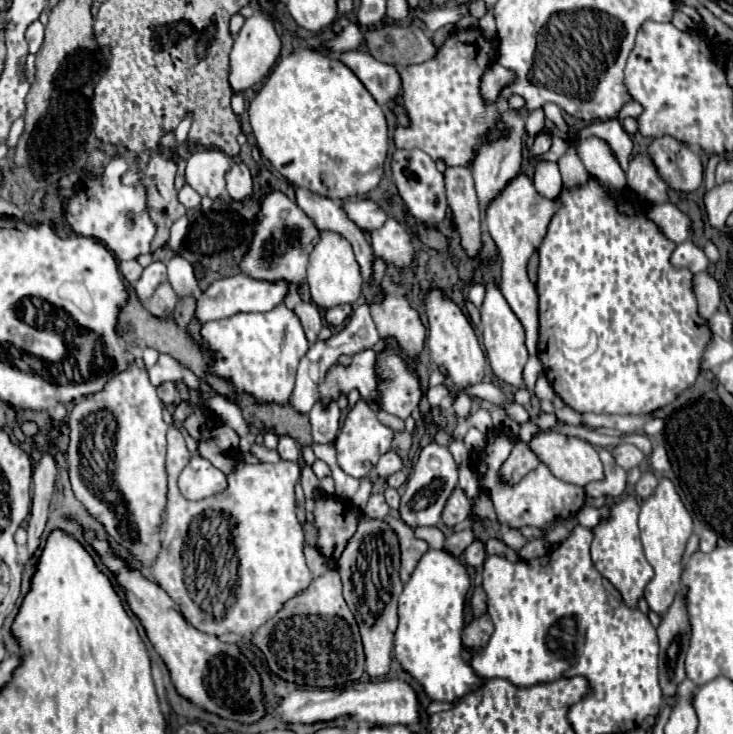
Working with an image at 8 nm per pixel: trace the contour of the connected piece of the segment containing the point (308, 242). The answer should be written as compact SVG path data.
M271 192L261 202L261 214L257 218L255 238L249 248L249 254L239 264L239 270L253 278L289 280L291 286L295 286L297 290L297 286L305 282L307 258L315 242L319 242L319 230L313 226L311 218L307 218L307 214L303 214L303 210L299 210L299 206L291 202L285 194Z

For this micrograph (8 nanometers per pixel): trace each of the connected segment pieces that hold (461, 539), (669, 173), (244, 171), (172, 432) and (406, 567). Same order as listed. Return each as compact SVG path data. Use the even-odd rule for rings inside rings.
M461 530L461 532L451 532L447 538L445 538L445 550L449 554L453 554L455 558L463 558L463 552L465 548L473 542L473 532L471 530Z
M661 136L649 144L647 152L655 158L659 174L667 176L667 184L671 188L693 192L701 186L703 162L689 144L675 140L673 136Z
M233 164L227 172L227 192L233 200L243 200L253 194L253 178L245 164Z
M175 426L167 430L166 471L169 474L169 494L167 494L167 512L163 526L163 542L159 560L155 560L151 574L153 580L177 602L181 614L193 624L197 630L207 634L251 634L255 632L267 618L275 616L275 612L293 598L297 592L305 590L311 582L311 572L303 558L303 530L295 516L295 494L293 486L301 476L301 468L297 462L279 460L277 464L247 464L239 458L235 470L227 474L227 488L205 500L185 500L181 492L177 492L177 478L187 466L187 446L185 438ZM217 514L229 514L233 518L233 530L229 536L217 536Z
M385 516L383 522L387 522L397 538L399 538L399 548L401 548L401 582L407 582L413 568L417 566L419 558L427 552L427 542L425 540L419 540L417 536L413 536L413 530L407 530L407 526L403 526L401 520L397 518L391 518L391 516Z

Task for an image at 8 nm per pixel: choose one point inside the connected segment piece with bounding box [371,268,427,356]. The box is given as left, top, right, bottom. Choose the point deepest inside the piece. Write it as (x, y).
(394, 318)

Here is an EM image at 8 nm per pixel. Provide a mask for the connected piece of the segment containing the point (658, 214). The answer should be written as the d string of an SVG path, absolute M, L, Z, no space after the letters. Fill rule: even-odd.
M655 204L655 206L651 206L651 218L655 218L655 222L659 222L659 226L663 226L663 232L673 242L681 244L681 242L691 238L693 222L677 206L673 206L673 204Z

